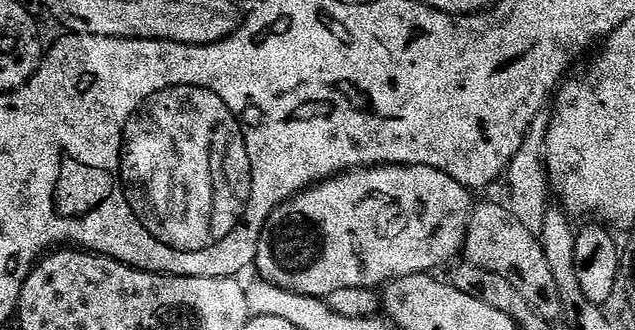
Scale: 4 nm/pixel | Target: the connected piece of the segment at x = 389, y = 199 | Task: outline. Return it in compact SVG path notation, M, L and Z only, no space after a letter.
M360 167L352 171L344 171L340 175L332 175L329 179L323 179L321 183L315 183L307 187L305 191L299 191L297 195L281 203L268 217L268 221L262 230L260 245L258 246L258 258L256 268L263 280L274 283L289 291L295 291L301 295L317 295L329 297L336 293L336 289L360 289L369 287L378 289L383 286L378 279L378 239L382 239L382 233L430 233L432 239L466 239L466 229L470 224L472 206L470 207L471 192L460 181L448 177L448 173L437 171L431 167Z

